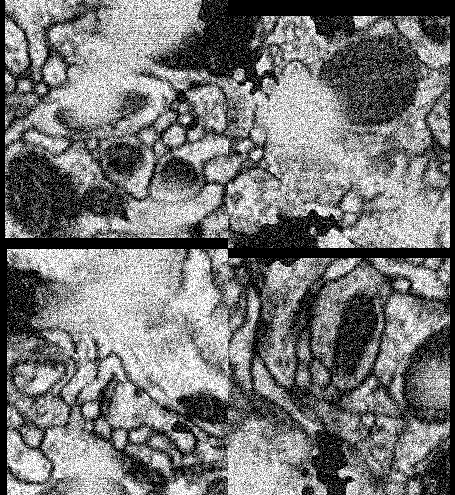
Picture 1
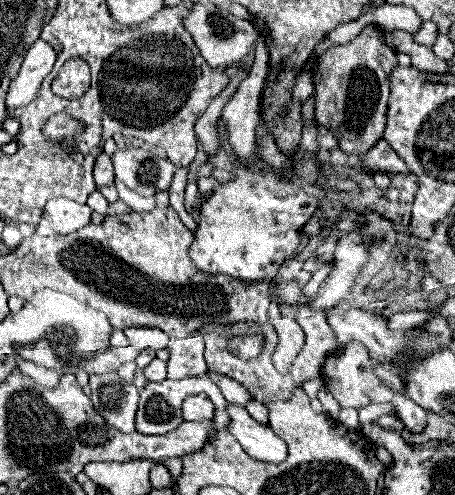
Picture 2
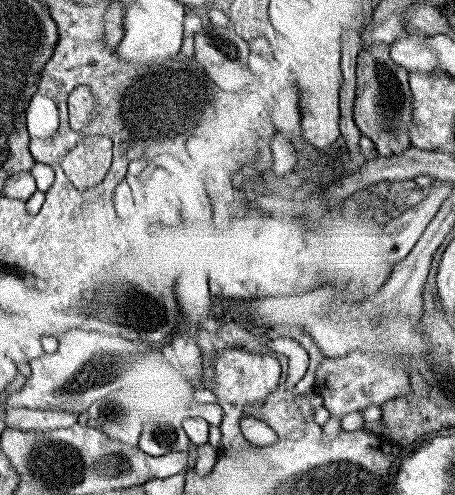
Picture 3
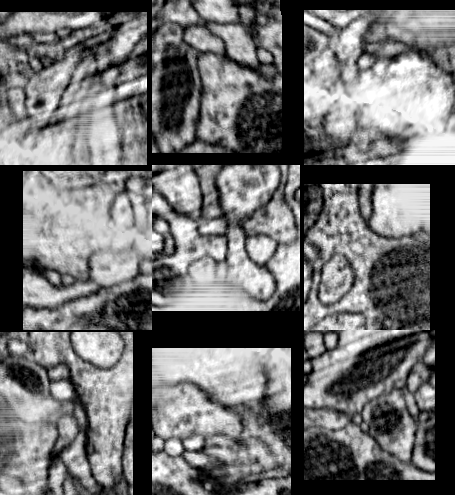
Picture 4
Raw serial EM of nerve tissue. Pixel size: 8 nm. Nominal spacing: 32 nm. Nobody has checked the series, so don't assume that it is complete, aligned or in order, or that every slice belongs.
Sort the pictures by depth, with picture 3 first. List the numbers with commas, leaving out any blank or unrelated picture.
3, 4, 1, 2

